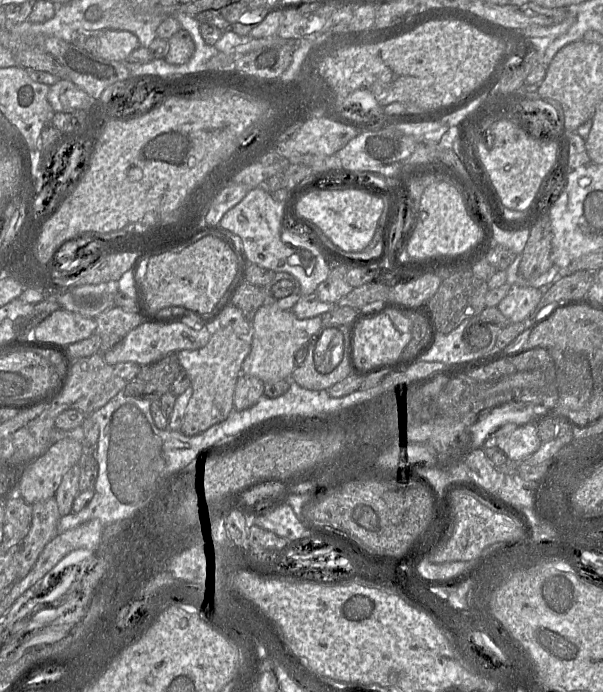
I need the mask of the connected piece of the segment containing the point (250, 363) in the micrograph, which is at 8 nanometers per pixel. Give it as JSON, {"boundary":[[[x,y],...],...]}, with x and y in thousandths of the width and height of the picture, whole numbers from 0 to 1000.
{"boundary":[[[434,441],[416,464],[415,510],[401,525],[400,540],[426,545],[436,553],[464,549],[479,552],[486,535],[509,513],[514,490],[534,473],[536,465],[529,457],[494,461],[483,448]]]}

